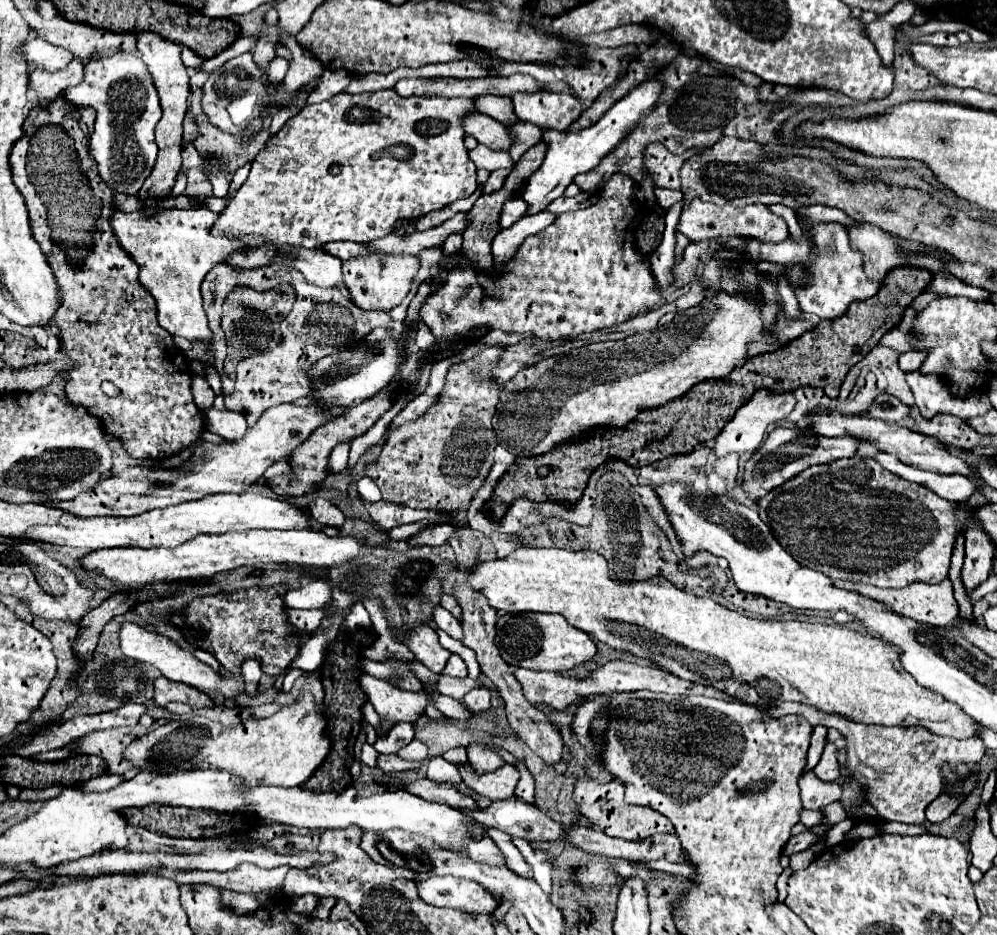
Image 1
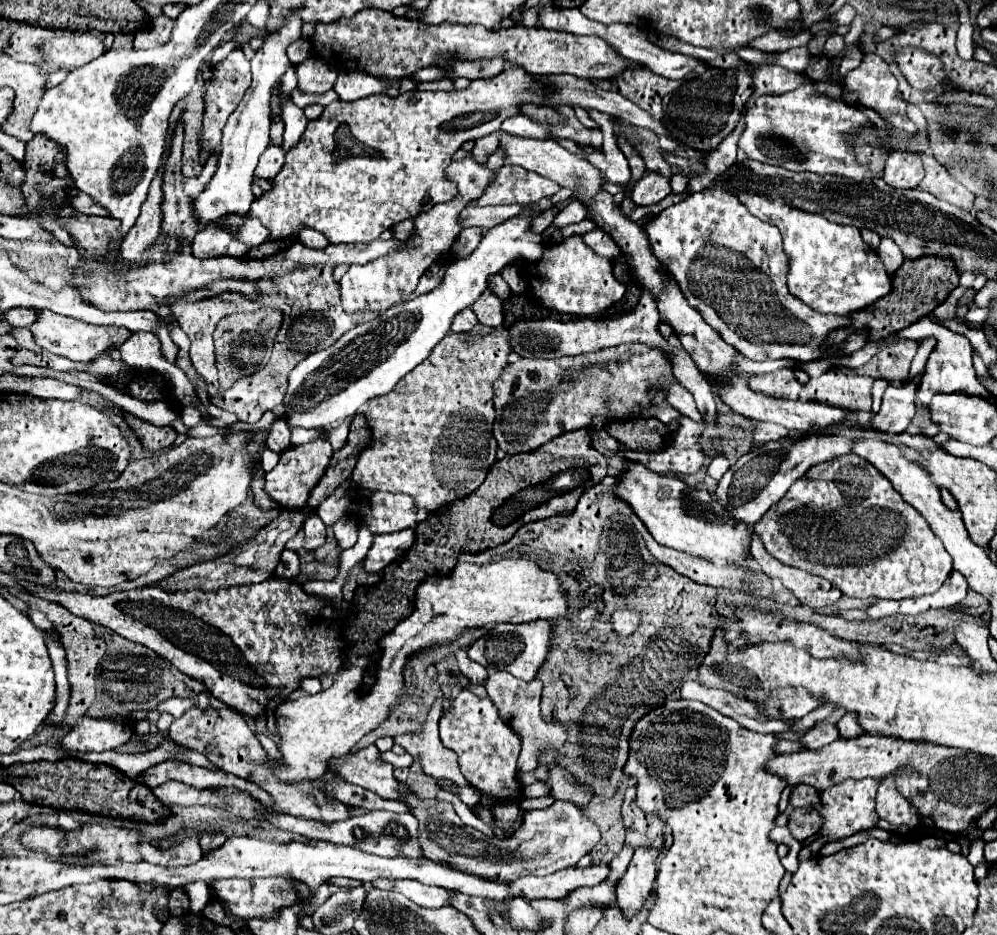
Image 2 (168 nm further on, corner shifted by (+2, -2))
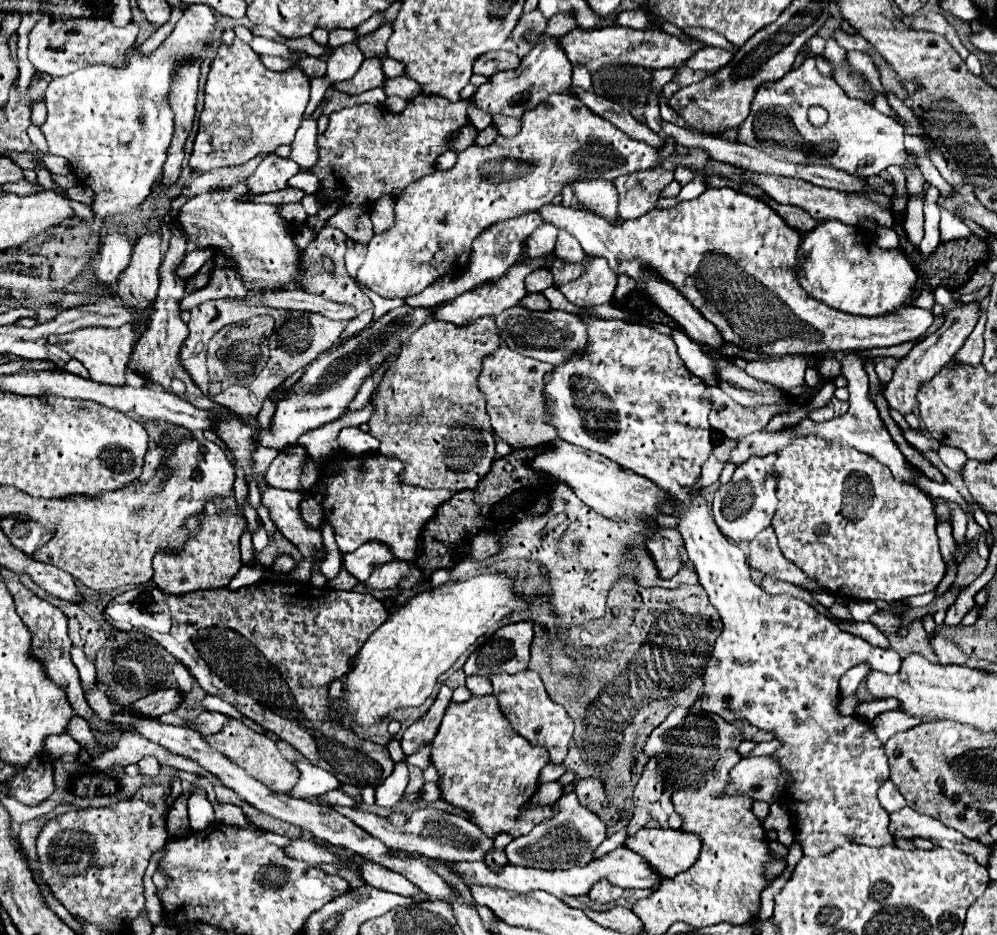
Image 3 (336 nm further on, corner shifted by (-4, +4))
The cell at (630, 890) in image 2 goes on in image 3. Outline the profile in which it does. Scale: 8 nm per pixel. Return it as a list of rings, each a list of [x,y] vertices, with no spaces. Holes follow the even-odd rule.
[[[643,828],[627,836],[624,846],[641,854],[659,874],[681,874],[695,864],[701,852],[701,838],[683,830]]]

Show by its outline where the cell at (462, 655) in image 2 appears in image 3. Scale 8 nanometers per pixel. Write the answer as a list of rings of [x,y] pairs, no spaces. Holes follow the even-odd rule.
[[[469,676],[467,678],[467,688],[469,688],[471,696],[487,696],[487,694],[493,692],[491,680],[483,678],[483,676]]]

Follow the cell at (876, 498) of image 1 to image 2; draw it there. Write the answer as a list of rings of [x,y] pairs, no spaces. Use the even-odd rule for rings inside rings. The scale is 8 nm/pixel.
[[[859,456],[815,464],[753,526],[779,562],[821,576],[851,598],[917,598],[933,594],[953,570],[951,556],[927,520]]]

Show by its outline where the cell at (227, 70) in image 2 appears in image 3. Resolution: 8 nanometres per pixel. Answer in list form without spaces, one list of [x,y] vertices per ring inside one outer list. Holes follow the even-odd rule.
[[[235,38],[231,44],[221,44],[207,74],[205,108],[199,116],[199,130],[193,144],[193,154],[189,158],[191,170],[195,174],[203,174],[219,166],[239,166],[255,158],[257,154],[273,154],[277,146],[291,144],[297,128],[301,126],[307,102],[309,78],[297,66],[289,68],[287,72],[271,72],[261,64],[259,56],[239,38]]]

